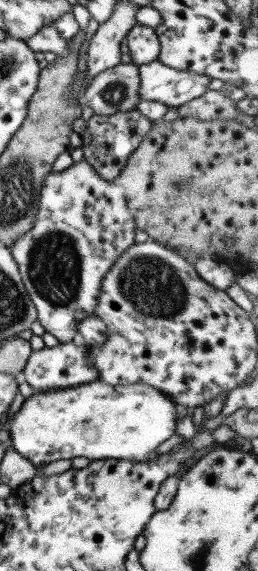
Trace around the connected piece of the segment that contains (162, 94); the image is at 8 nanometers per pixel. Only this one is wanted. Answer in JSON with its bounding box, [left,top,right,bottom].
[136,60,211,107]

